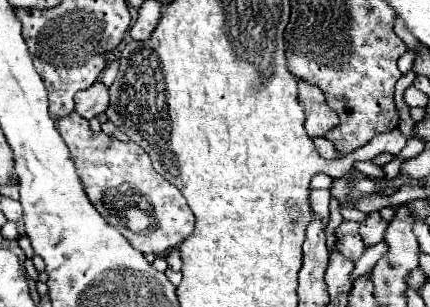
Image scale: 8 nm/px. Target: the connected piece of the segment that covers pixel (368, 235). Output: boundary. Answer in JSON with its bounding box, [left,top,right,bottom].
[359,212,389,248]

